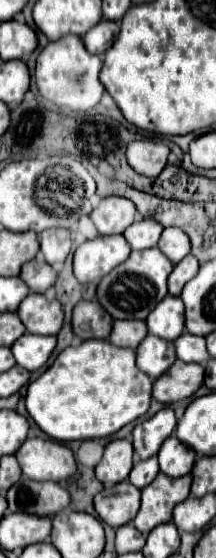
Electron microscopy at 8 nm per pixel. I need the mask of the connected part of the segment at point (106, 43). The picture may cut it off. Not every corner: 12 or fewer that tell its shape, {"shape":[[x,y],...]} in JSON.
{"shape":[[102,19],[82,39],[90,53],[104,55],[120,27]]}

